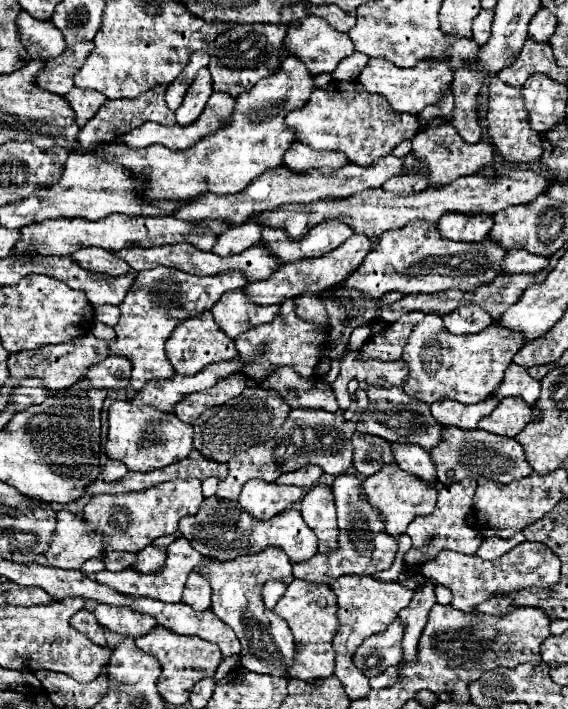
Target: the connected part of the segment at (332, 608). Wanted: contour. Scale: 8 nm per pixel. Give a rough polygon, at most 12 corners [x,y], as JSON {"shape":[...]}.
{"shape":[[292,580],[274,606],[298,646],[290,678],[334,674],[336,596]]}

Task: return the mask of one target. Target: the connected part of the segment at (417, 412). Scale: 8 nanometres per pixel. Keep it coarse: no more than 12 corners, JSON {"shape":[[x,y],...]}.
{"shape":[[368,388],[358,432],[432,450],[442,426],[402,388]]}

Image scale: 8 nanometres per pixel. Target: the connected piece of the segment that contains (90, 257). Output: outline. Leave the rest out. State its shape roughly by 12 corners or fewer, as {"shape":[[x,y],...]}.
{"shape":[[80,248],[72,260],[88,272],[120,276],[130,270],[104,248]]}

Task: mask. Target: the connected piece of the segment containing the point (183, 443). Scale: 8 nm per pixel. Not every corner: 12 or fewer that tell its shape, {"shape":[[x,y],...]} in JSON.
{"shape":[[114,402],[106,456],[132,472],[184,460],[192,426]]}

